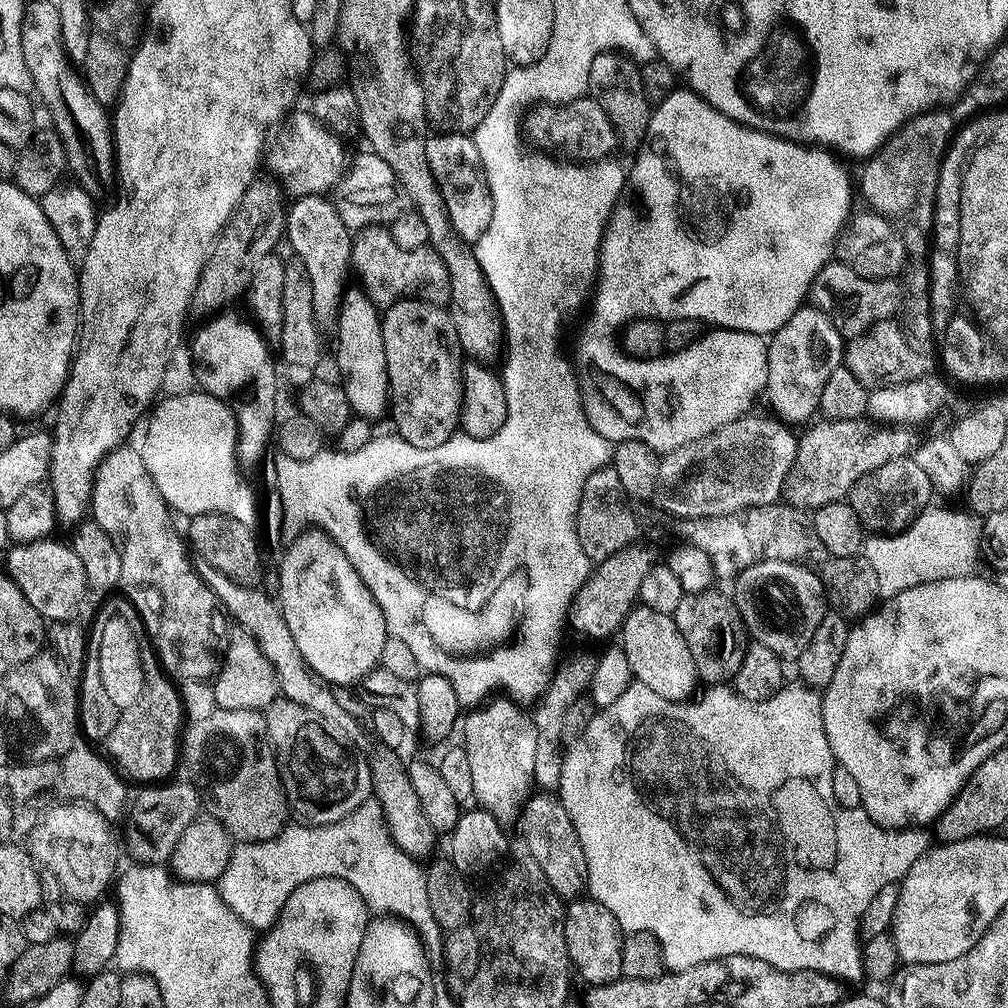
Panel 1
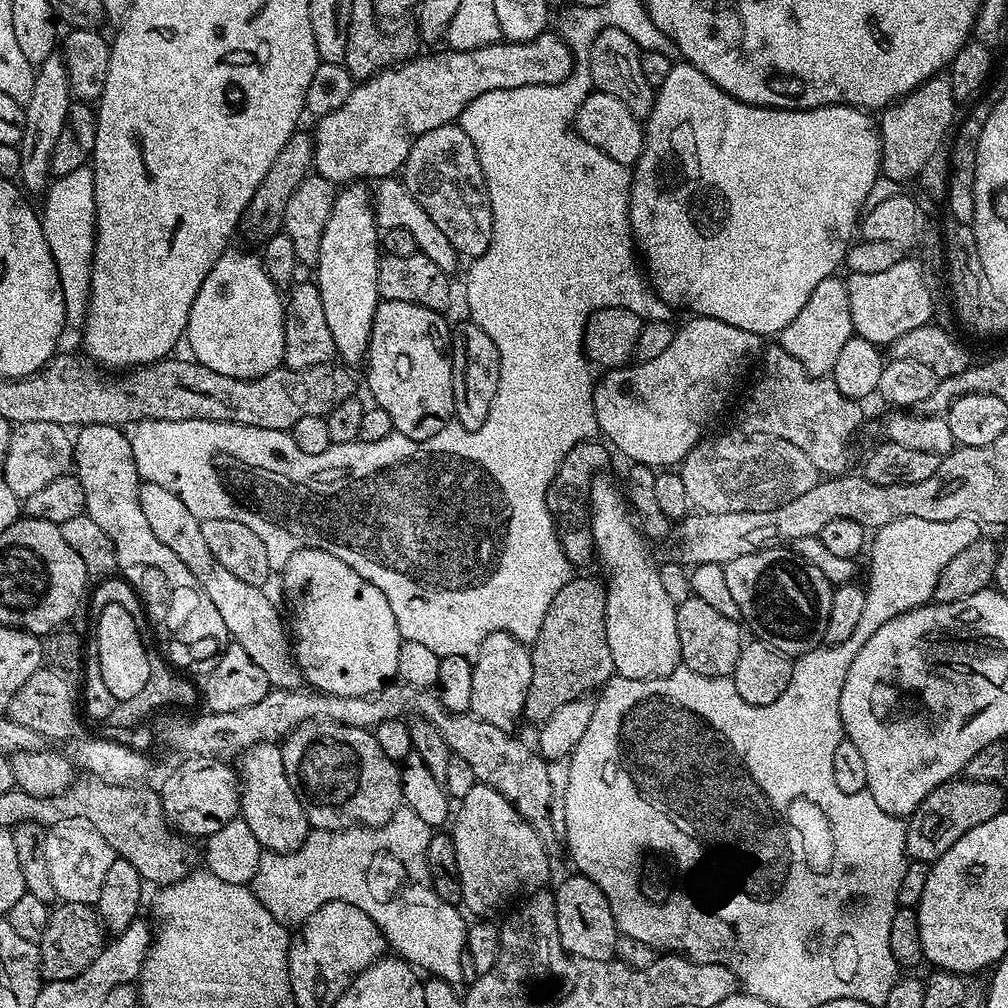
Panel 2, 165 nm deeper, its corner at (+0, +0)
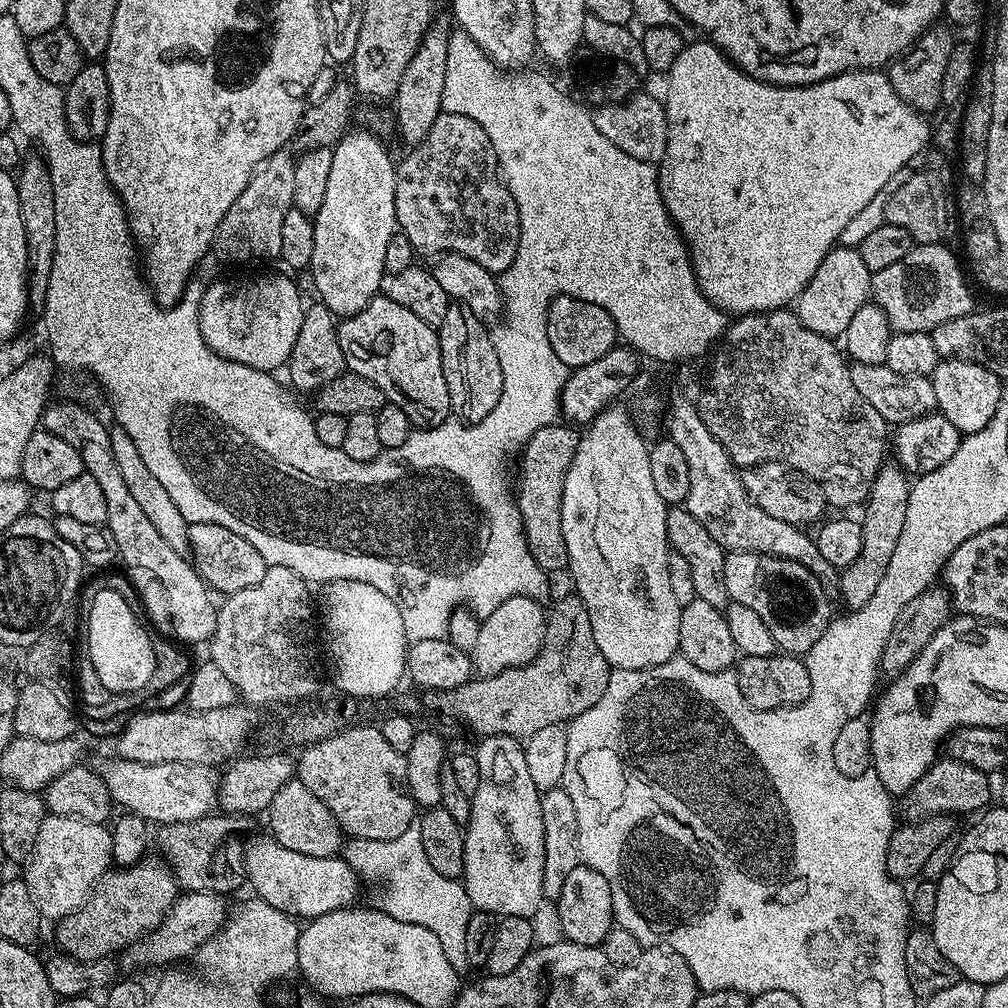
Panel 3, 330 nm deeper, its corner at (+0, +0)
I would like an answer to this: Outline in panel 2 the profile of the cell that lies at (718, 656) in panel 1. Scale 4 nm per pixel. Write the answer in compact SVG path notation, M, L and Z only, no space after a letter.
M694 595L689 596L686 602L676 605L676 621L683 667L703 676L731 677L738 666L738 654L742 647L741 625L737 621L726 618L726 614L718 614L714 606L709 606L706 602L702 602L702 598Z

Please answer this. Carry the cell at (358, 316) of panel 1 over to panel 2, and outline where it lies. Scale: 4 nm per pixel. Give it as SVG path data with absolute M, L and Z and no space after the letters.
M352 182L337 191L326 230L322 230L320 257L314 265L314 283L322 294L322 310L326 313L330 334L334 334L339 363L345 366L365 363L376 305L381 301L378 266L382 236L376 223L374 196L368 186L364 182Z

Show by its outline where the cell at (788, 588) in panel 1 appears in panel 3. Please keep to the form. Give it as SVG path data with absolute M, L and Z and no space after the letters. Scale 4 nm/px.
M728 552L724 561L729 601L755 610L774 634L781 653L807 654L834 616L825 585L806 566L761 552Z

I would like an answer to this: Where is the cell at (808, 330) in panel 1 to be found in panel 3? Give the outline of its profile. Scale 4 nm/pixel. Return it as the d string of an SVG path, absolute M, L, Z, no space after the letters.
M859 247L831 248L822 258L822 266L814 270L814 278L802 290L799 300L795 301L794 311L802 323L810 330L829 338L843 337L846 326L854 319L854 314L869 303L872 294L872 272L862 262Z

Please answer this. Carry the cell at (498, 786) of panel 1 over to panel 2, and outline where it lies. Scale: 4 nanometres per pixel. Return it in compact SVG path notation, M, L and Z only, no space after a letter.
M495 632L482 642L479 652L474 657L472 666L472 681L470 682L470 712L479 720L485 720L490 726L498 726L512 730L516 723L521 723L524 715L526 694L530 690L532 677L532 654L529 645L523 644L517 636L508 632Z

